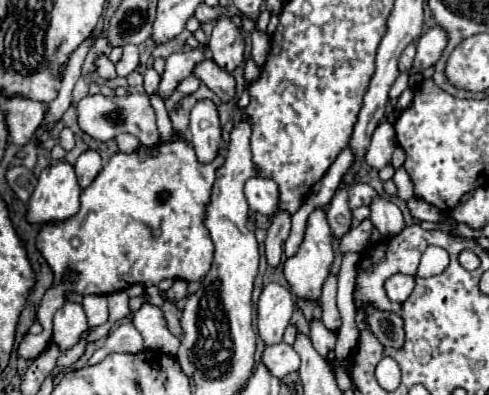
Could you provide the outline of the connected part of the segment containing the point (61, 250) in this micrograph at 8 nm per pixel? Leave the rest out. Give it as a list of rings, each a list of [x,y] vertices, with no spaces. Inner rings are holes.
[[[175,138],[173,144],[159,144],[157,152],[141,146],[133,154],[115,154],[97,174],[93,184],[81,192],[81,210],[61,224],[45,224],[37,236],[37,248],[53,270],[53,284],[45,292],[37,310],[37,320],[45,322],[43,332],[23,334],[23,340],[17,348],[19,358],[35,360],[47,350],[53,338],[53,314],[67,302],[67,294],[71,292],[81,296],[109,296],[113,292],[127,290],[137,282],[143,286],[153,286],[165,278],[179,278],[187,282],[201,280],[209,272],[213,260],[213,242],[203,226],[203,216],[215,174],[221,166],[221,154],[211,164],[201,164],[193,148],[181,138]],[[161,194],[167,194],[167,198],[163,200]]]

